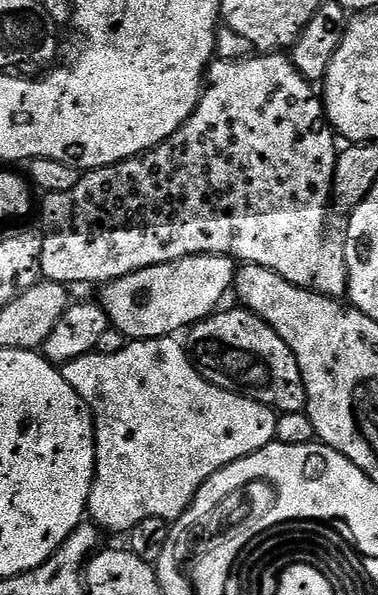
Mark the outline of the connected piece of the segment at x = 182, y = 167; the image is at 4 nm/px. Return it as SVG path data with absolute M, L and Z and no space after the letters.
M260 53L255 56L257 59L220 59L209 66L206 72L206 79L210 86L201 94L198 105L194 109L194 113L174 134L165 141L159 143L154 149L144 152L143 155L136 155L132 159L127 159L121 163L115 163L109 167L99 167L97 171L85 171L81 174L78 185L74 185L74 189L66 189L66 193L47 193L43 196L44 204L39 204L38 215L40 211L40 224L38 230L42 236L42 269L41 276L49 283L62 283L65 285L73 285L72 283L96 283L95 285L103 285L112 283L118 277L126 277L135 271L141 271L147 267L154 265L162 265L170 261L178 261L182 257L190 257L191 255L227 255L233 260L239 261L241 264L253 263L254 265L262 265L266 269L270 269L274 273L278 273L286 281L290 281L294 285L298 285L307 291L313 291L319 295L328 295L331 299L340 299L348 294L348 270L346 269L346 257L344 256L344 244L339 238L336 239L332 235L328 235L328 206L333 206L332 182L334 181L334 173L336 172L336 161L338 158L337 136L334 134L331 123L328 122L324 113L324 104L321 96L318 94L317 88L308 82L306 77L302 77L302 73L298 73L298 69L292 64L291 58L284 53Z

